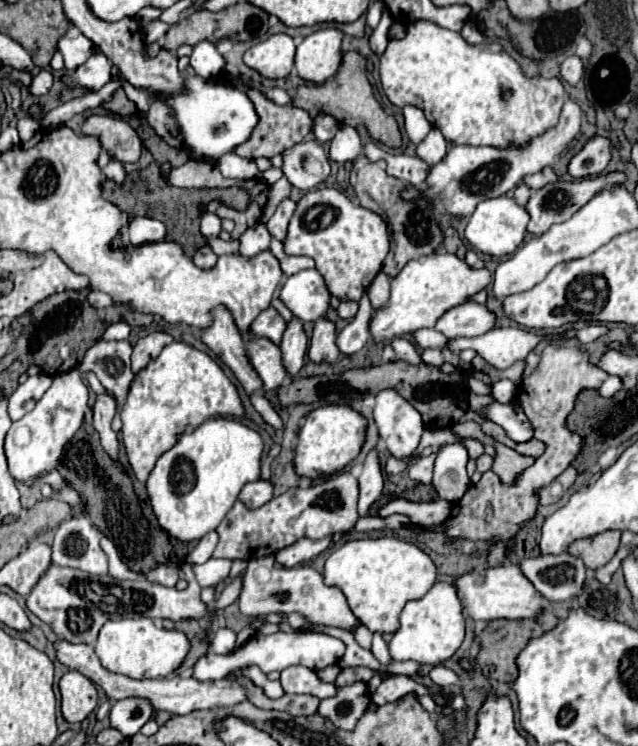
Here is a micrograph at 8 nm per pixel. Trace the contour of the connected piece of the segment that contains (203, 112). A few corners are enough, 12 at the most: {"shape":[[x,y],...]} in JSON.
{"shape":[[186,77],[168,101],[194,159],[216,161],[258,123],[236,87]]}

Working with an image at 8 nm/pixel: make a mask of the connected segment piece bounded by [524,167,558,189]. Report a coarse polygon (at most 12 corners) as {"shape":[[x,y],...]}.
{"shape":[[552,167],[524,177],[530,189],[556,181]]}

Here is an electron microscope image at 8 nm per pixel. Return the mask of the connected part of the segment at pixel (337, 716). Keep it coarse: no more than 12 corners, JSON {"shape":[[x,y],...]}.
{"shape":[[362,681],[338,687],[318,713],[340,729],[354,729],[370,707]]}

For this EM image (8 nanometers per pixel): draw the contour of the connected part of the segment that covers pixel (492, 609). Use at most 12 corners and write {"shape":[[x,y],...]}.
{"shape":[[514,563],[454,581],[474,621],[530,619],[544,597]]}

